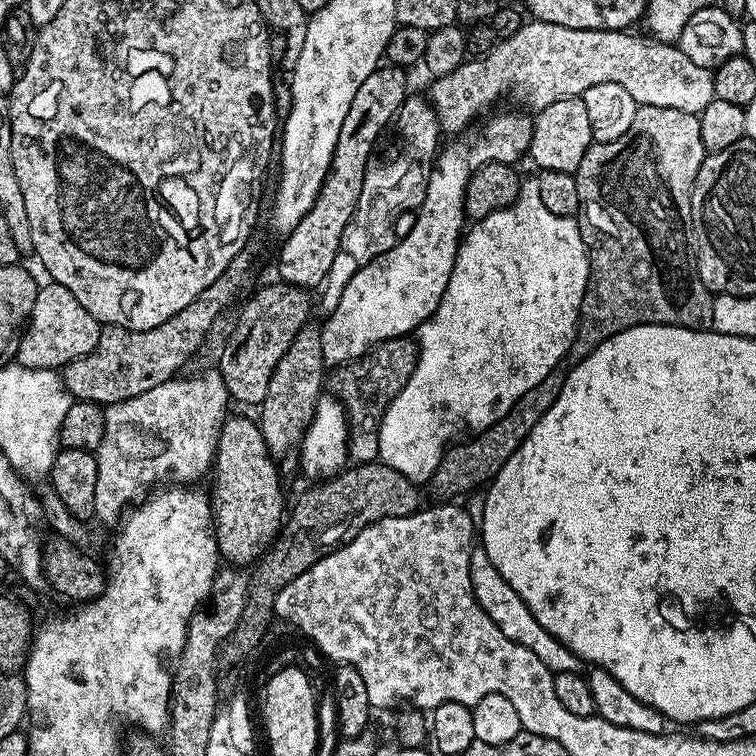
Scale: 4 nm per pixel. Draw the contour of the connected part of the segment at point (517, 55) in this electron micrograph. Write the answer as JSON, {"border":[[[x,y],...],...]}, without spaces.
{"border":[[[532,18],[525,22],[510,38],[497,39],[484,56],[469,59],[450,74],[433,79],[430,103],[436,112],[439,125],[445,133],[460,132],[472,116],[479,112],[487,113],[492,103],[503,94],[504,88],[517,88],[528,96],[541,96],[541,101],[561,100],[564,96],[583,97],[590,86],[598,82],[618,82],[636,100],[637,105],[666,106],[670,110],[686,110],[699,114],[714,99],[713,69],[703,68],[686,54],[675,43],[662,44],[645,35],[631,36],[628,30],[607,32],[606,30],[574,30],[570,26],[554,26],[550,22]]]}

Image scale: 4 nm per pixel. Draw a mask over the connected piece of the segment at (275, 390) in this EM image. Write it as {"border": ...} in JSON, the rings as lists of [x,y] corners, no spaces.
{"border":[[[309,322],[304,328],[298,330],[294,338],[290,350],[286,350],[286,354],[282,354],[282,358],[278,362],[278,366],[274,366],[274,374],[270,378],[270,386],[266,386],[266,398],[259,404],[258,423],[260,433],[268,447],[268,453],[276,462],[282,462],[295,465],[298,460],[297,453],[300,451],[300,444],[304,440],[304,432],[308,428],[308,424],[312,421],[312,414],[316,409],[316,401],[322,395],[322,389],[326,384],[326,365],[324,363],[324,355],[322,354],[322,342],[320,341],[320,328],[315,323]]]}

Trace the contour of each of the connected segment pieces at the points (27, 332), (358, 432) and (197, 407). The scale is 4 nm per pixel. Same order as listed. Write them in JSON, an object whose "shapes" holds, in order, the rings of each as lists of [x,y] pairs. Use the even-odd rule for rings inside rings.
{"shapes":[[[[48,282],[45,288],[43,285],[36,289],[34,310],[20,337],[15,363],[28,368],[63,369],[65,364],[90,354],[90,350],[98,346],[101,327],[100,321],[94,319],[66,286]]],[[[396,336],[392,340],[383,340],[370,351],[333,371],[330,376],[331,391],[338,394],[344,407],[344,417],[348,419],[348,459],[356,464],[371,464],[379,457],[378,434],[380,420],[388,403],[402,390],[414,372],[418,344],[408,336]]],[[[219,370],[180,379],[167,380],[154,386],[154,390],[146,390],[146,394],[104,408],[104,433],[95,451],[98,462],[95,519],[110,523],[116,516],[116,508],[131,505],[147,484],[157,483],[156,476],[160,482],[167,481],[164,480],[167,476],[177,476],[180,482],[196,482],[207,468],[209,471],[213,467],[216,437],[230,412],[226,382]]]]}

